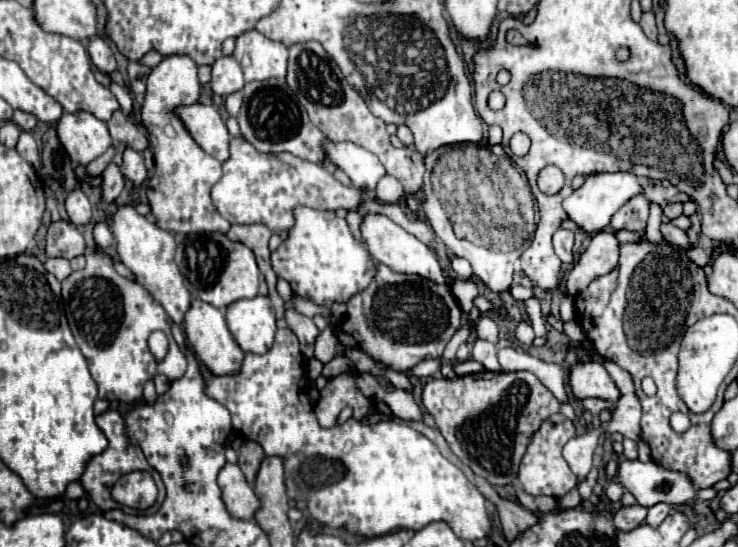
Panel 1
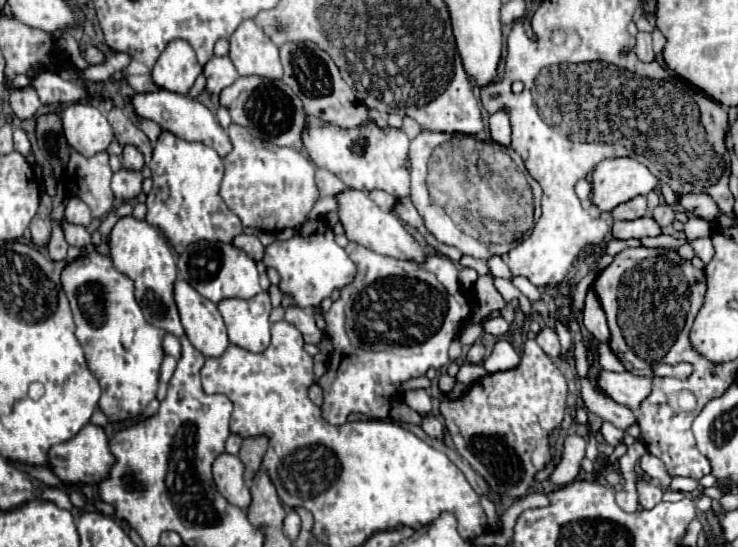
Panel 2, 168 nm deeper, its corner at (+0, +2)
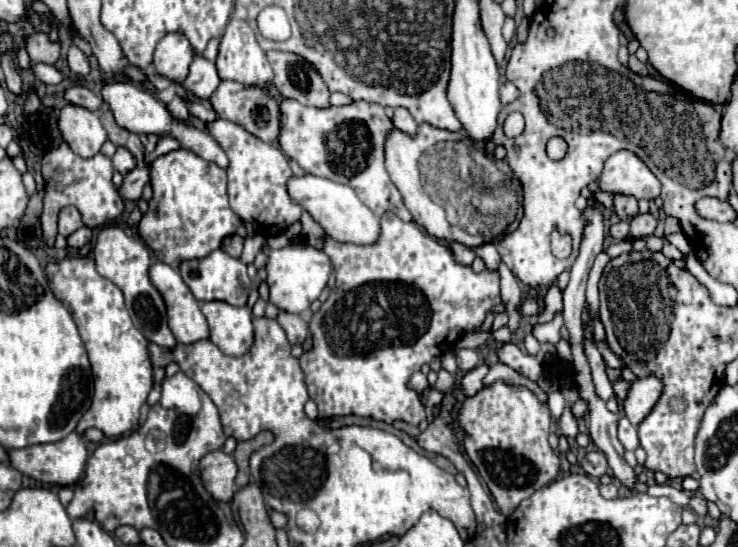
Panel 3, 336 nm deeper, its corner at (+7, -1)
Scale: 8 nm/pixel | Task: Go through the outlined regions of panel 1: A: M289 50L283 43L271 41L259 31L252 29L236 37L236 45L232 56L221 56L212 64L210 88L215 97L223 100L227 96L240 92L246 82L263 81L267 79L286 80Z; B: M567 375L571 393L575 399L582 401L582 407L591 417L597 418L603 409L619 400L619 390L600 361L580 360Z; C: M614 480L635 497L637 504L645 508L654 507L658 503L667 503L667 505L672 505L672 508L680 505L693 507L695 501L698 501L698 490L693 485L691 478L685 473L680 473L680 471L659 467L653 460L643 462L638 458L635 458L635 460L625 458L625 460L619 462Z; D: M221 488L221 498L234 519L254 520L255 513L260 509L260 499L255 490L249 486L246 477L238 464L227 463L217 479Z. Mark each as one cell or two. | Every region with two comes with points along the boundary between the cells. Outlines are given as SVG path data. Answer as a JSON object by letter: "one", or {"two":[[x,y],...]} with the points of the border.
{"A":{"two":[[232,55],[240,64],[243,78],[246,81]]},"B":{"two":[[582,402],[585,398],[595,397],[605,400],[609,405]]},"C":"one","D":"one"}

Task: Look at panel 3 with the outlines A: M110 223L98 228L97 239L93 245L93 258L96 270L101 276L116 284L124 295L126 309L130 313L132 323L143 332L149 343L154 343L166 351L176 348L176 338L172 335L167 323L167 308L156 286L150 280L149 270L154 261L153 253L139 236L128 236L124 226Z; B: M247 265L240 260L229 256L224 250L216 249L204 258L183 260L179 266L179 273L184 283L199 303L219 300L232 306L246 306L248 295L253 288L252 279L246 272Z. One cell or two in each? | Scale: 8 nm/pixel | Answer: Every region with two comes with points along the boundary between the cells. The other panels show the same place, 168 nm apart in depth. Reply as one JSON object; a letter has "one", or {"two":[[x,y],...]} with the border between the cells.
{"A":"one","B":"one"}

